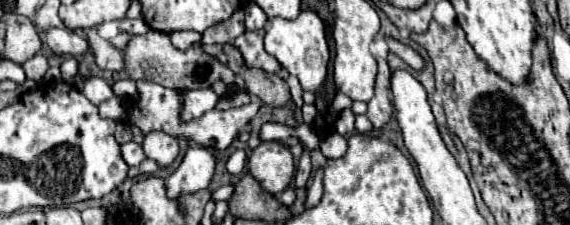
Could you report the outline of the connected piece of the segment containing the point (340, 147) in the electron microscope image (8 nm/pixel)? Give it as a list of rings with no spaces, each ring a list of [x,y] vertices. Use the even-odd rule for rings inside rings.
[[[332,133],[324,139],[320,139],[320,149],[328,159],[338,159],[346,153],[346,139],[338,133]]]

